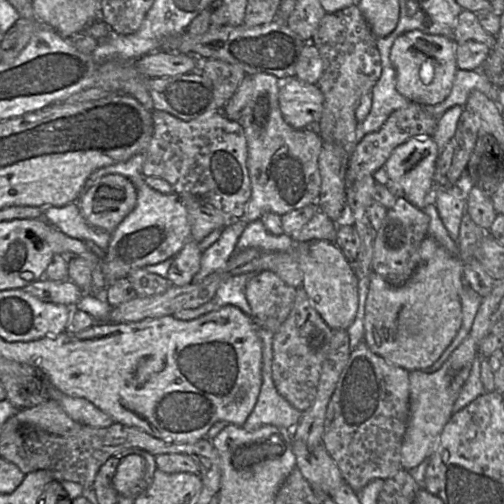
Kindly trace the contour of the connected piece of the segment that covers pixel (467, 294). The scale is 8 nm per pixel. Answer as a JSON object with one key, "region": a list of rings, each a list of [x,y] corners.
{"region":[[[463,276],[462,323],[460,329],[450,345],[447,347],[447,350],[443,352],[442,355],[430,367],[421,371],[425,371],[426,373],[433,373],[437,371],[441,368],[453,351],[459,347],[471,330],[482,299],[483,297],[481,297],[468,284],[465,284],[465,279]]]}

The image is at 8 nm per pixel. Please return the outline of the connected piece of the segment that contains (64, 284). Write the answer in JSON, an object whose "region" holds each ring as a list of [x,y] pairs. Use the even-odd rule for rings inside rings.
{"region":[[[45,277],[33,281],[23,290],[43,302],[64,304],[73,308],[84,294],[70,279],[55,282]]]}

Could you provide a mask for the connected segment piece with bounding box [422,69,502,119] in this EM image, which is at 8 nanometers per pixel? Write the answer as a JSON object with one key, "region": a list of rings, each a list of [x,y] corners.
{"region":[[[457,69],[455,79],[449,95],[436,105],[422,105],[423,109],[439,119],[449,108],[459,105],[464,107],[467,103],[469,94],[478,90],[482,92],[492,101],[496,102],[498,91],[502,87],[498,87],[491,83],[488,77],[479,70],[462,70]]]}

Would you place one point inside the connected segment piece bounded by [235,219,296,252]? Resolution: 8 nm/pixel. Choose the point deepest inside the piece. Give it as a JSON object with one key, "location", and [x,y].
{"location":[255,235]}

